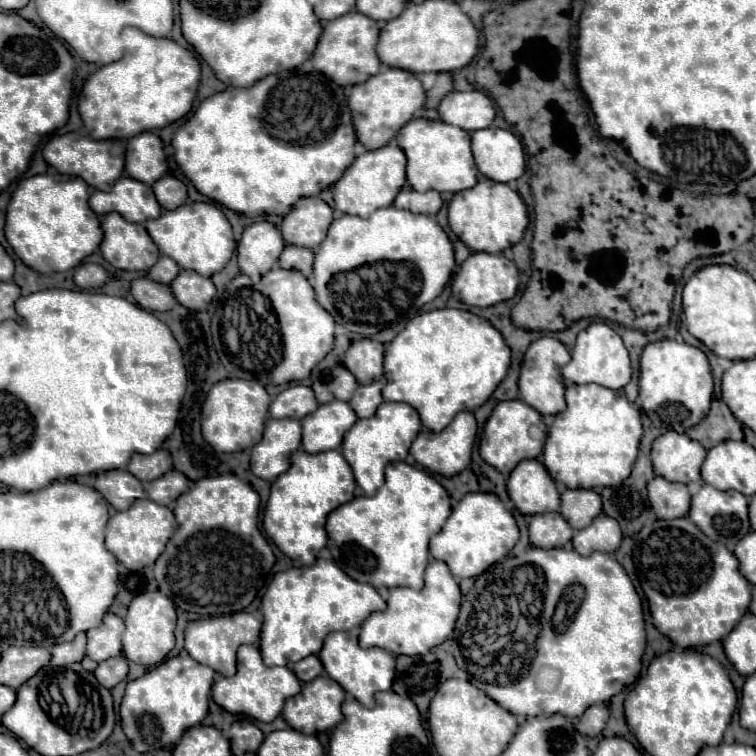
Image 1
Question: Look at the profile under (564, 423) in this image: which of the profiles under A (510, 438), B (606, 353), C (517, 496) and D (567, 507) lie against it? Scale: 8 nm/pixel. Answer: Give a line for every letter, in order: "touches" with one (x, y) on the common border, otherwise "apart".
A: touches (544, 442)
B: touches (594, 383)
C: touches (548, 471)
D: touches (581, 487)

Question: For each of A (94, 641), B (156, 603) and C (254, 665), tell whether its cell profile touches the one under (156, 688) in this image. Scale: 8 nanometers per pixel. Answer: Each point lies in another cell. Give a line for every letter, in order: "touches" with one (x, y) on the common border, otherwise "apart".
A: apart
B: touches (158, 664)
C: touches (212, 686)

